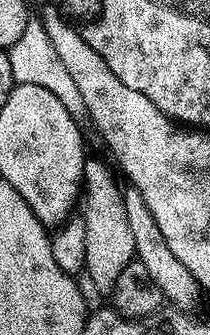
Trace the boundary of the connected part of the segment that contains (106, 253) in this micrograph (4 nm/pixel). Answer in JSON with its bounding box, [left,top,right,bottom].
[80,158,135,293]

